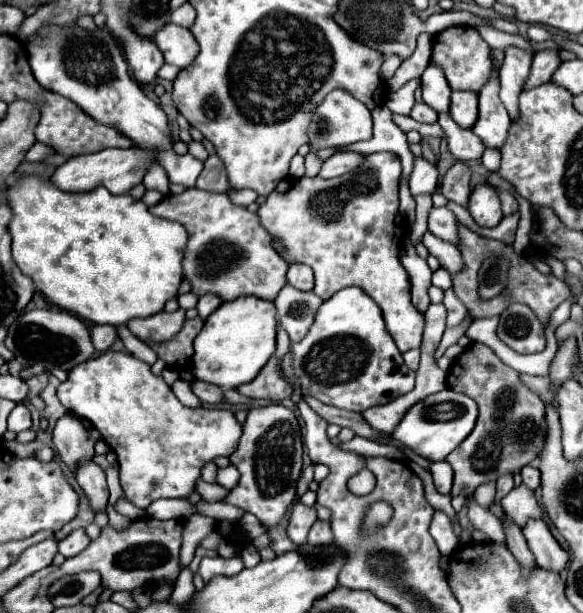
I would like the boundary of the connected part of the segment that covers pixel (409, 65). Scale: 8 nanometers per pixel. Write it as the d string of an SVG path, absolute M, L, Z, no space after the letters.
M420 34L414 54L408 60L404 60L402 66L396 70L396 74L386 82L388 92L396 92L408 80L418 78L430 62L430 52L432 52L432 36L430 34Z

